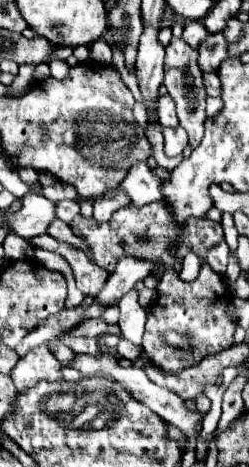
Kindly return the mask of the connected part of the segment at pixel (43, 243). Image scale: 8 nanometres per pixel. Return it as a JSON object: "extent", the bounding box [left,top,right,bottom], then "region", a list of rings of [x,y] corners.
{"extent":[28,234,108,296],"region":[[[48,234],[34,236],[28,242],[32,242],[34,246],[40,246],[44,250],[52,250],[52,252],[60,254],[72,266],[74,280],[84,294],[96,296],[102,290],[102,286],[108,278],[108,272],[106,272],[106,268],[100,268],[96,262],[92,262],[84,250],[80,250],[80,248],[68,244],[68,242],[54,240]]]}

